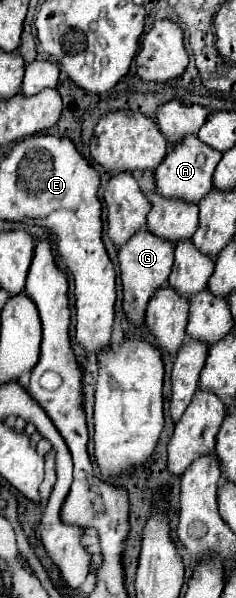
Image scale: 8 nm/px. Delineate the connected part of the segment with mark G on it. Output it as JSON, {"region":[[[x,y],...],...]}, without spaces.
{"region":[[[140,229],[124,245],[118,247],[118,263],[120,263],[122,285],[124,285],[124,311],[128,319],[136,323],[136,327],[142,327],[148,299],[162,283],[168,281],[174,263],[174,245],[172,241],[150,233],[148,229]]]}

